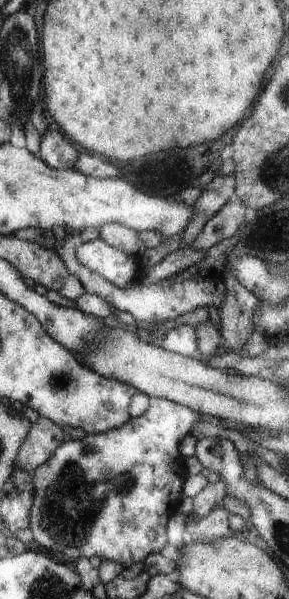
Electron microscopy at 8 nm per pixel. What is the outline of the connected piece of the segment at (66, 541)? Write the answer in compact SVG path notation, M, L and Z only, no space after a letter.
M151 397L148 408L123 425L62 442L50 460L32 474L35 493L29 528L35 541L51 552L62 554L70 562L96 556L117 562L123 568L159 552L166 544L168 516L177 504L181 483L188 475L178 452L178 442L190 433L192 424L200 418L198 413L181 404Z

